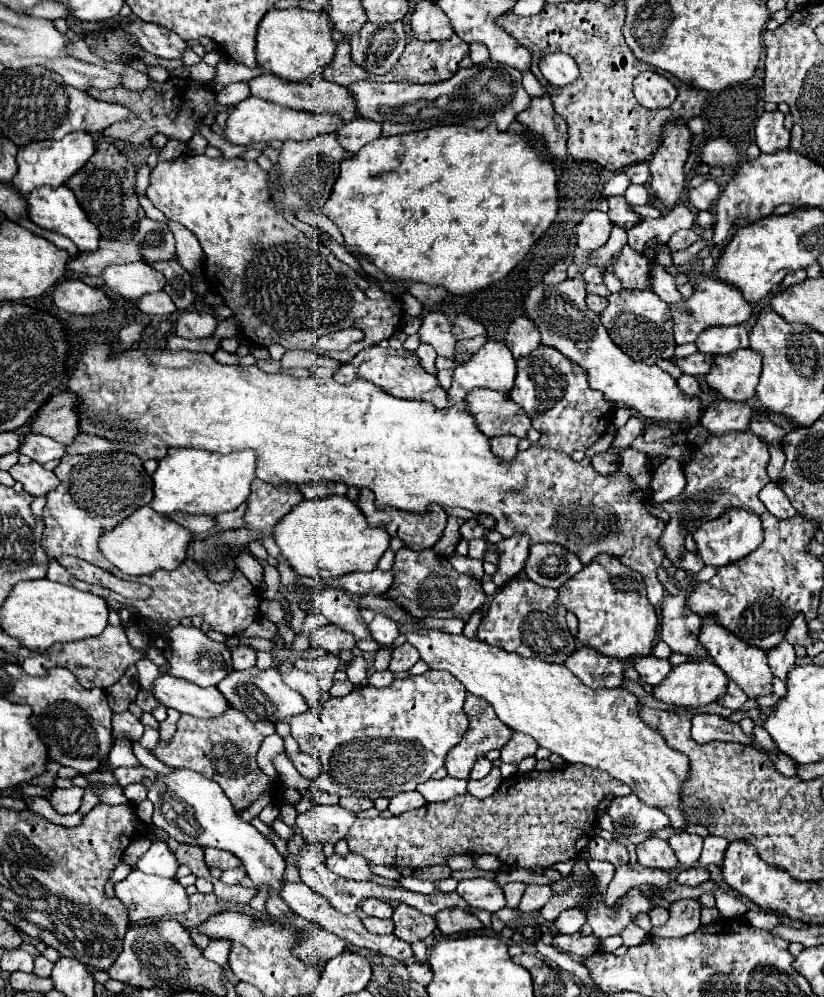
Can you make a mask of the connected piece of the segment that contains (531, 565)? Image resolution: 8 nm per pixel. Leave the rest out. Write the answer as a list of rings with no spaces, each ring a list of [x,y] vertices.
[[[535,543],[525,565],[525,573],[541,587],[559,589],[567,579],[583,569],[579,557],[557,543]]]

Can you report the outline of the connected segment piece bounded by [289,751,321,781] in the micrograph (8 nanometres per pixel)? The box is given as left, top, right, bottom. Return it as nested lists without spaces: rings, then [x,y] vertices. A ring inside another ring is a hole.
[[[301,751],[293,753],[289,757],[291,757],[291,761],[293,761],[293,765],[295,765],[295,769],[299,771],[301,777],[305,777],[309,781],[317,781],[317,777],[321,773],[321,767],[319,767],[319,763],[313,757],[309,757],[309,755],[301,753]]]

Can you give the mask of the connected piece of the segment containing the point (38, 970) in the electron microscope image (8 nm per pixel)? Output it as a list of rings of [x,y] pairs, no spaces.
[[[43,955],[35,957],[35,969],[33,969],[33,973],[35,973],[35,975],[49,977],[49,975],[51,975],[51,969],[53,969],[53,963],[51,963],[51,961],[47,961]]]

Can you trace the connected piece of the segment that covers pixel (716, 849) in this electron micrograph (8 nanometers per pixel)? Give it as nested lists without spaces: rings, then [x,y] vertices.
[[[709,835],[703,843],[703,853],[699,857],[699,865],[707,867],[707,865],[717,865],[721,867],[723,865],[723,857],[725,857],[725,849],[727,849],[729,841],[721,839],[721,837],[713,837]]]

